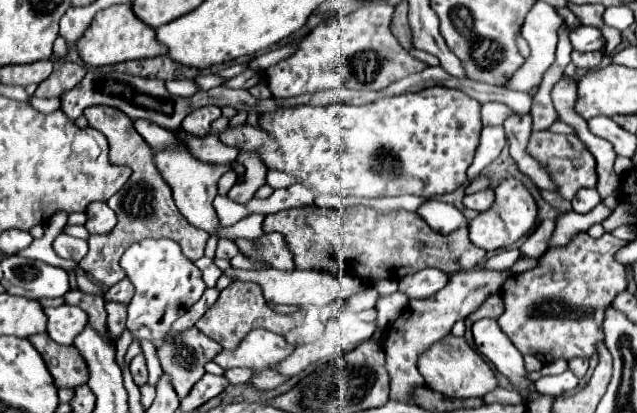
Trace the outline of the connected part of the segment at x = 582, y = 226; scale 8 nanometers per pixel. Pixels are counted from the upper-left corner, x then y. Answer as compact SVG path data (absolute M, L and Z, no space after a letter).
M599 203L593 211L589 211L589 213L585 213L585 215L575 213L575 211L559 215L559 217L555 219L555 231L553 231L551 239L549 239L547 249L565 247L575 235L585 233L585 231L587 231L591 225L595 225L595 223L603 223L611 213L613 213L613 211L611 211L609 207L605 207L605 205Z

